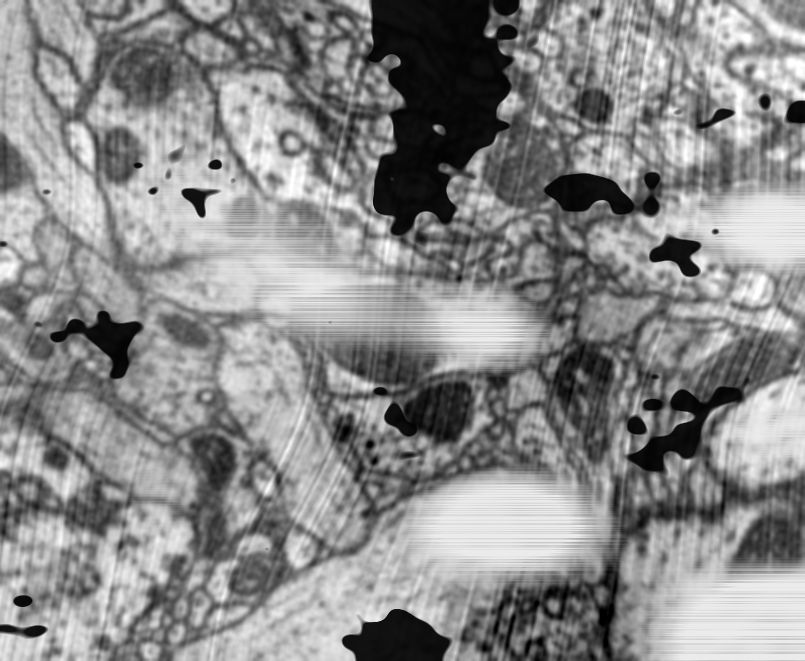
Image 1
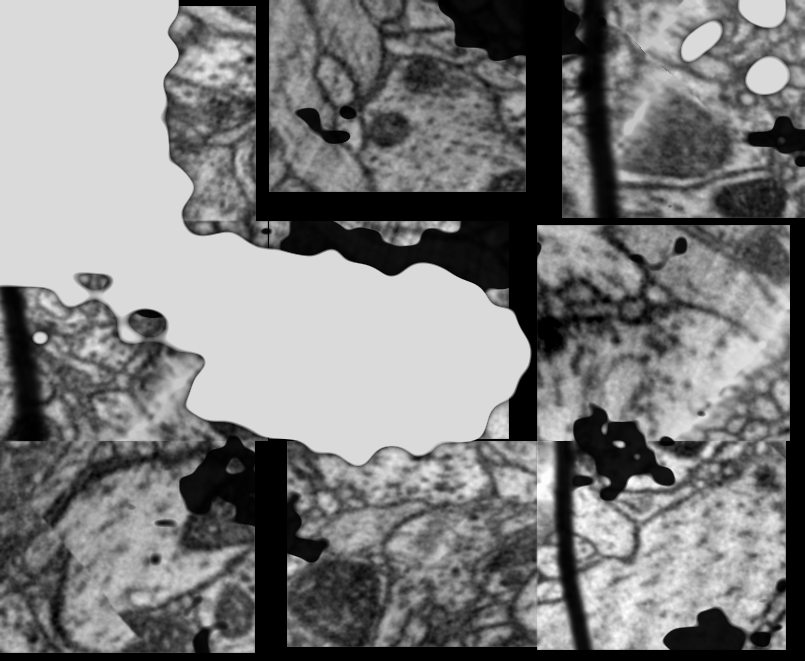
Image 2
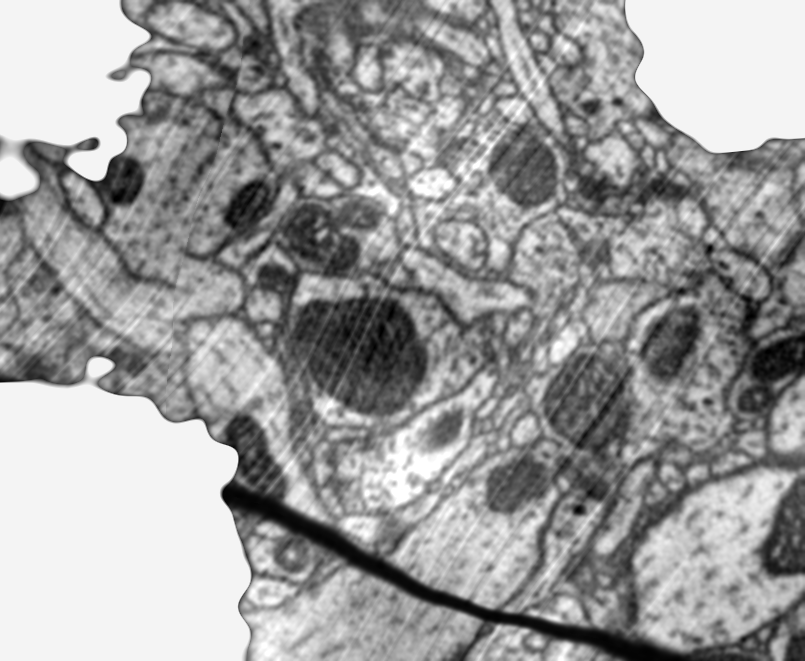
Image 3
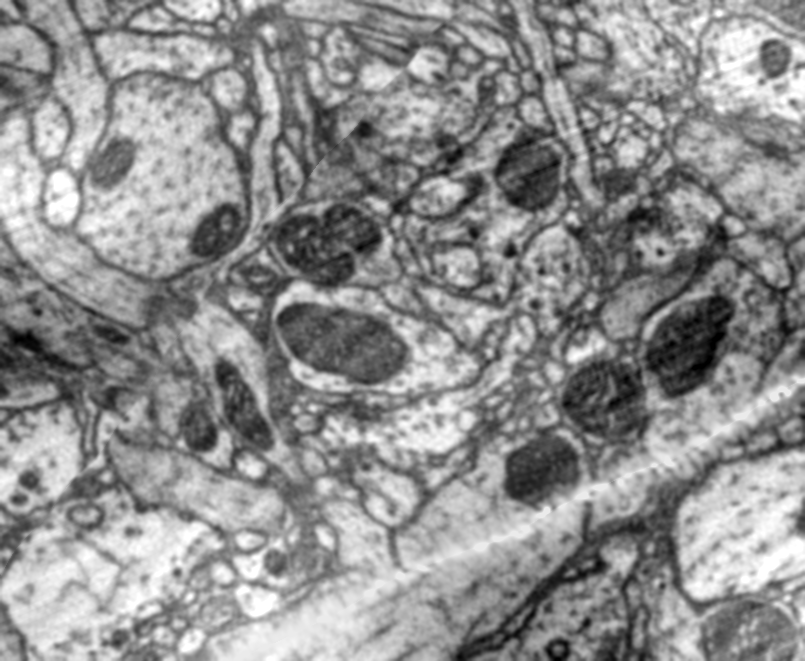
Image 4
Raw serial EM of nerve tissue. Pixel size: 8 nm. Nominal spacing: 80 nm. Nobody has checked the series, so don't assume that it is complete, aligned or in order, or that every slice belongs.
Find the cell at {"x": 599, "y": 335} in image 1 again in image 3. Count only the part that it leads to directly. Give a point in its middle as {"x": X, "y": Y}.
{"x": 608, "y": 314}

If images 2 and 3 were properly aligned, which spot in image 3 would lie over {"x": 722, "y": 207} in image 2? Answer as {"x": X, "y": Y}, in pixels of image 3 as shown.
{"x": 406, "y": 448}

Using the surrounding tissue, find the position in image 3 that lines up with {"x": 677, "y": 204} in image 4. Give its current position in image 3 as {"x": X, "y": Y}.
{"x": 665, "y": 212}

